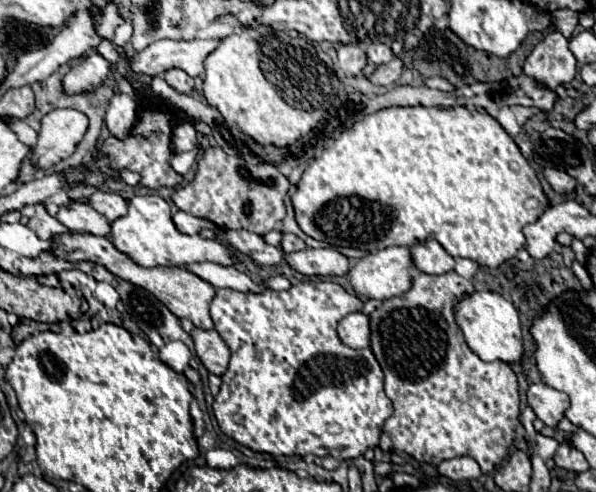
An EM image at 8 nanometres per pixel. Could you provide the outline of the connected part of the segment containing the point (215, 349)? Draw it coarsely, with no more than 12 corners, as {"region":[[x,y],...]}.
{"region":[[193,329],[195,353],[223,375],[231,351],[217,331]]}

